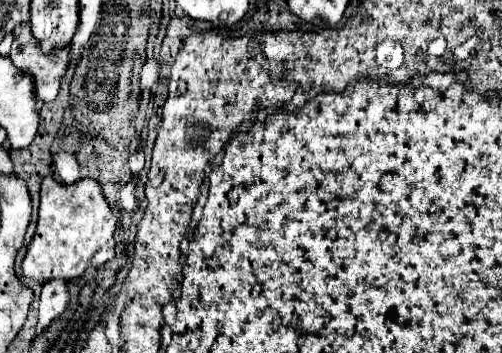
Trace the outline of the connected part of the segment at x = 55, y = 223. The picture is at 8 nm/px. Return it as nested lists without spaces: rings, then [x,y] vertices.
[[[46,177],[40,191],[38,229],[22,263],[22,275],[38,283],[50,279],[76,279],[84,275],[88,267],[100,267],[114,257],[114,229],[116,217],[98,181],[80,179],[72,185],[60,185],[52,177]]]

